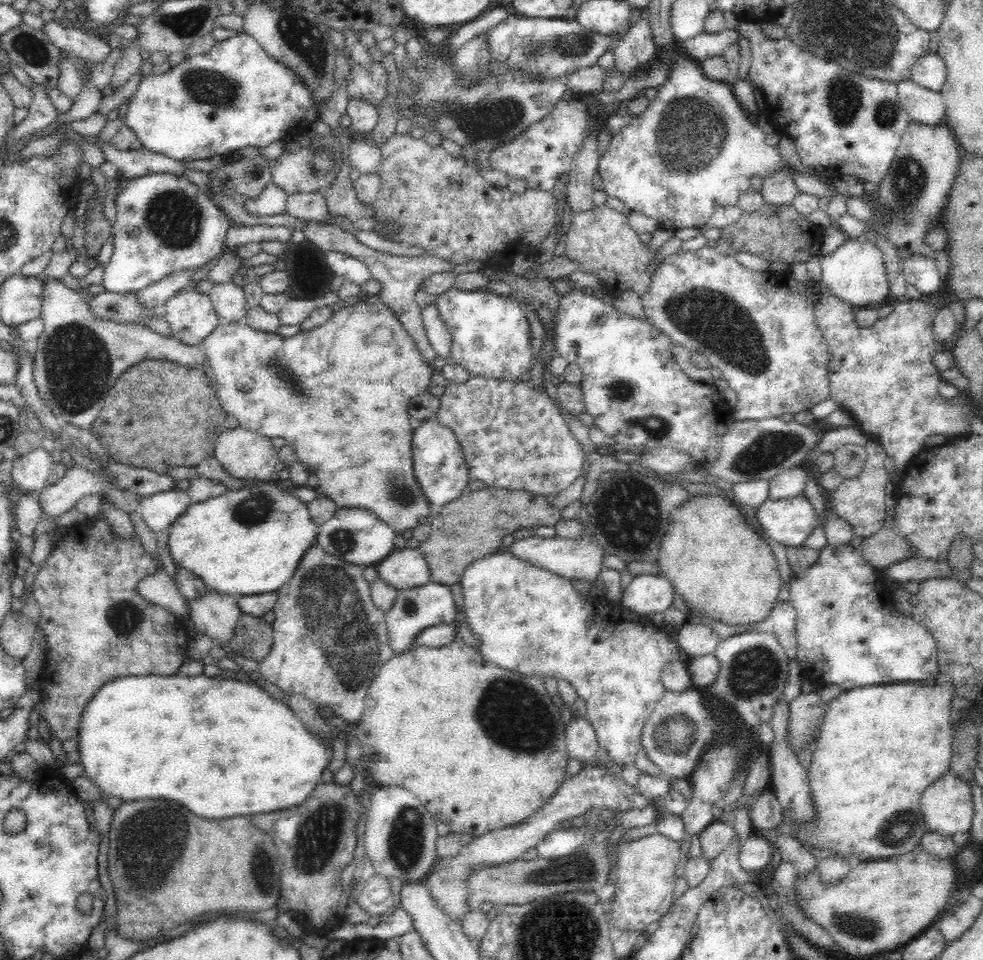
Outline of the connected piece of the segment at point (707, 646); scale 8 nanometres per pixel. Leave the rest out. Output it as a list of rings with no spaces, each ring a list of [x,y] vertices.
[[[691,621],[685,622],[673,638],[679,649],[690,657],[712,654],[721,642],[713,628]]]

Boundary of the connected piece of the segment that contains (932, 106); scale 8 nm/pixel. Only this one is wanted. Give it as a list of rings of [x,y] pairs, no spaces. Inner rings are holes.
[[[909,78],[896,82],[900,102],[911,121],[936,127],[944,123],[945,102],[939,92],[928,90]]]

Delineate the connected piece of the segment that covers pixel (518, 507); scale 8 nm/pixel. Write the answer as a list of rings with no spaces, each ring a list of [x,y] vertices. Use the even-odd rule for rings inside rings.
[[[486,486],[481,490],[464,491],[456,500],[443,504],[429,516],[432,532],[419,549],[424,553],[424,559],[430,567],[430,582],[452,585],[460,582],[463,571],[479,558],[501,551],[502,538],[512,534],[518,528],[535,529],[538,526],[552,526],[562,519],[561,511],[550,504],[550,498],[540,494],[532,494],[526,490],[512,490],[500,487]]]

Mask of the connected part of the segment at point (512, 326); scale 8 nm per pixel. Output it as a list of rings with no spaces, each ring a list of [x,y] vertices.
[[[452,287],[437,296],[440,318],[450,332],[453,363],[464,366],[470,376],[520,383],[520,374],[532,368],[531,330],[526,312],[515,300],[492,291],[465,291]]]

